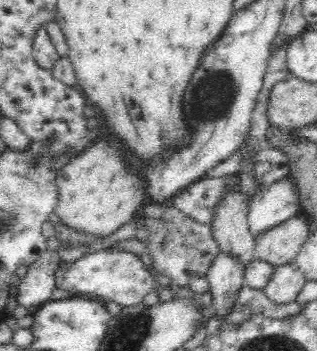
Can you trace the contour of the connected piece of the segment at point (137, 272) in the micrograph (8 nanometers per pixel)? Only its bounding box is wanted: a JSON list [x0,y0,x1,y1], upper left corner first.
[54,248,156,307]

